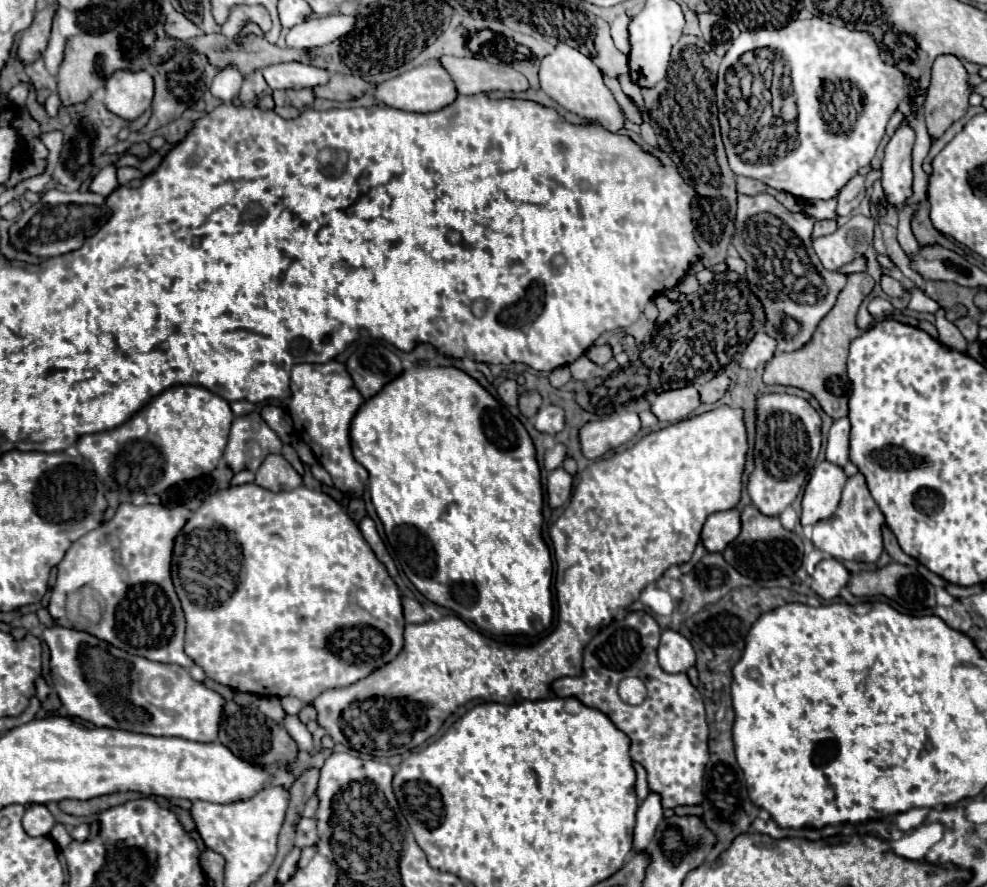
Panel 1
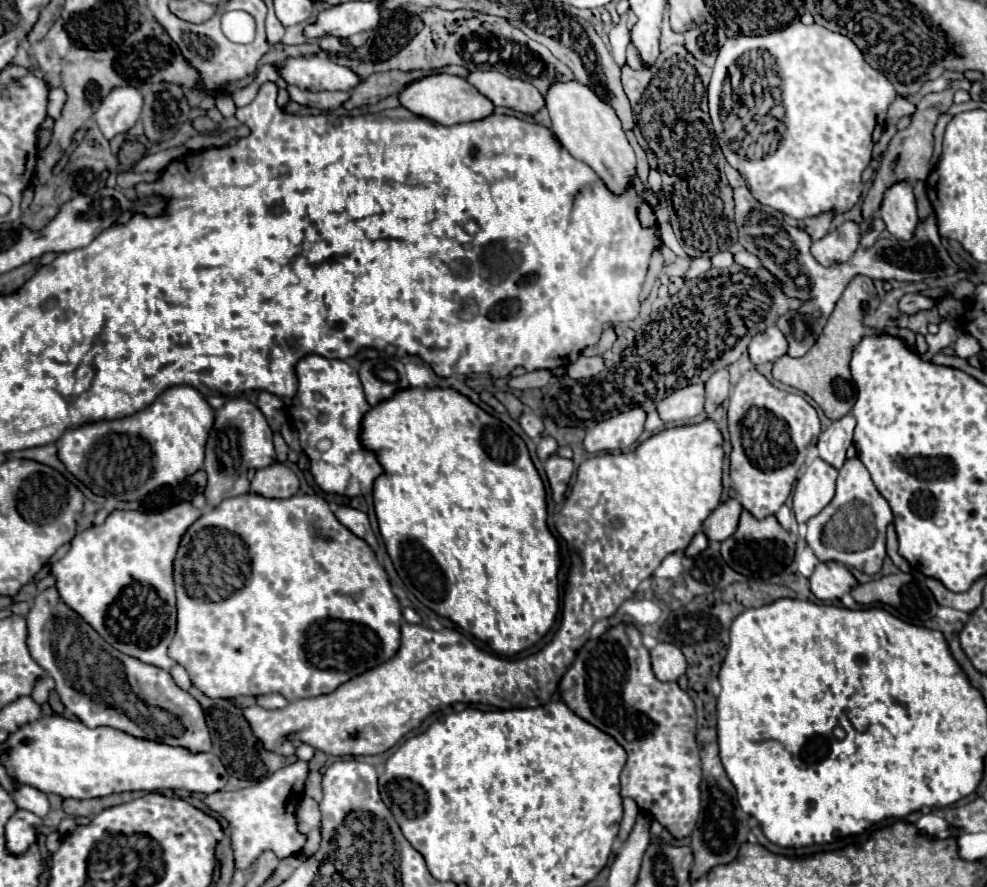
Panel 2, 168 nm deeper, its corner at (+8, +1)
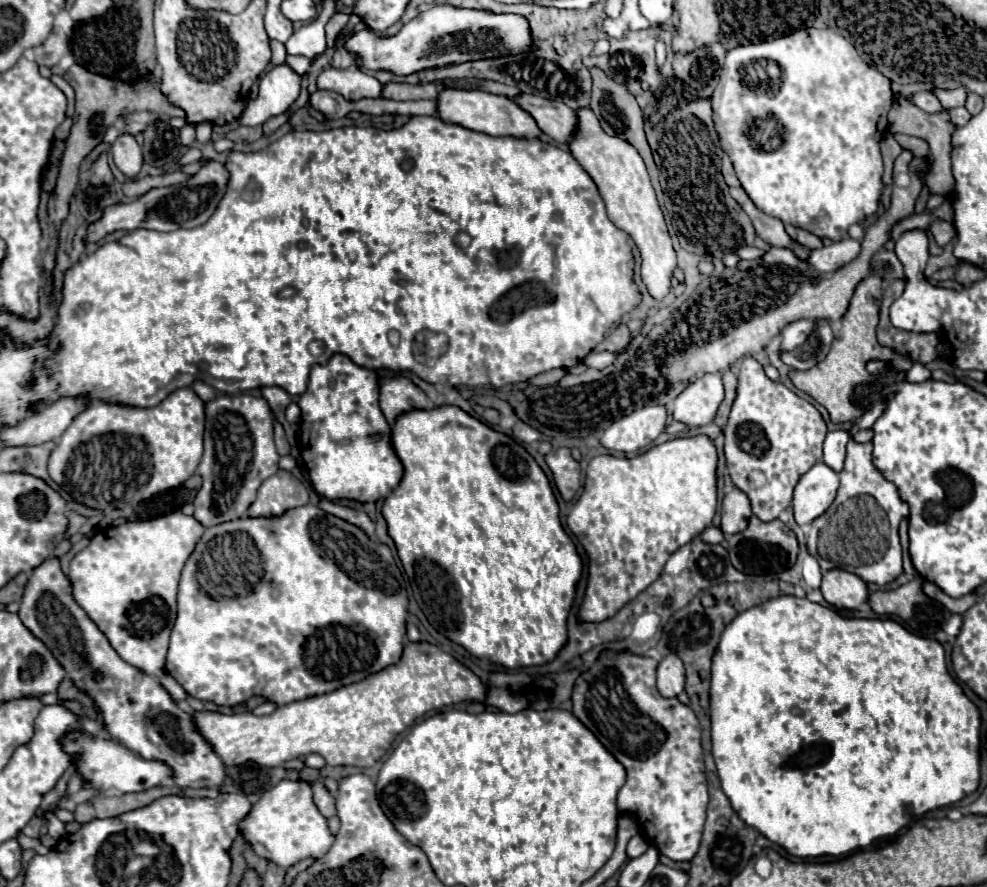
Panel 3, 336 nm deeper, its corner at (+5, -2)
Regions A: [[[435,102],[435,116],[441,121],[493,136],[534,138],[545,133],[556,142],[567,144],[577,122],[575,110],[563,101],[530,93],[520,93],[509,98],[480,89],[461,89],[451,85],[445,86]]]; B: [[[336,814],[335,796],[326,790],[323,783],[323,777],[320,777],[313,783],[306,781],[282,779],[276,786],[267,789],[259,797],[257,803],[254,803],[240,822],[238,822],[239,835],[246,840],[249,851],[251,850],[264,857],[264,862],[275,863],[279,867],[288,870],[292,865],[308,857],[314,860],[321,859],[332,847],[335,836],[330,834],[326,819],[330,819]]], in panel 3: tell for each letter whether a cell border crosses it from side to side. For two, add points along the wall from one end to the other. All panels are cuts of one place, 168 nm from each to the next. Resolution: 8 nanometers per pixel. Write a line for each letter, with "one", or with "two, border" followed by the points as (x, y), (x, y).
A: two, border (510, 98), (532, 117), (541, 132)
B: two, border (311, 784), (313, 804), (325, 819)

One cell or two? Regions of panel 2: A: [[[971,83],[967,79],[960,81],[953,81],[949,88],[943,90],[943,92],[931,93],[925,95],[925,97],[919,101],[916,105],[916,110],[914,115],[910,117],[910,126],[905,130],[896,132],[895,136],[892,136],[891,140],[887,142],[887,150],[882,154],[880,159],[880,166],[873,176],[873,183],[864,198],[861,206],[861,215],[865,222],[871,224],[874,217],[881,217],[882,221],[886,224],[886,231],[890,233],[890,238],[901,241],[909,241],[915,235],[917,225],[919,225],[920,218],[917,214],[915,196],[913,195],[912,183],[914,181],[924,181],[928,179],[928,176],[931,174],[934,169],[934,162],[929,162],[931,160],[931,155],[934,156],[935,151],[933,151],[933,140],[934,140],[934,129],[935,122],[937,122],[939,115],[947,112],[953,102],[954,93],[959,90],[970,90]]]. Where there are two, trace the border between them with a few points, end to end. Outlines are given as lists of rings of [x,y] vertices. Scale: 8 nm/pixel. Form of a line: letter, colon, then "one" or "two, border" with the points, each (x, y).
A: two, border (911, 183), (903, 180), (891, 185), (883, 193), (882, 201), (876, 212), (877, 215)

